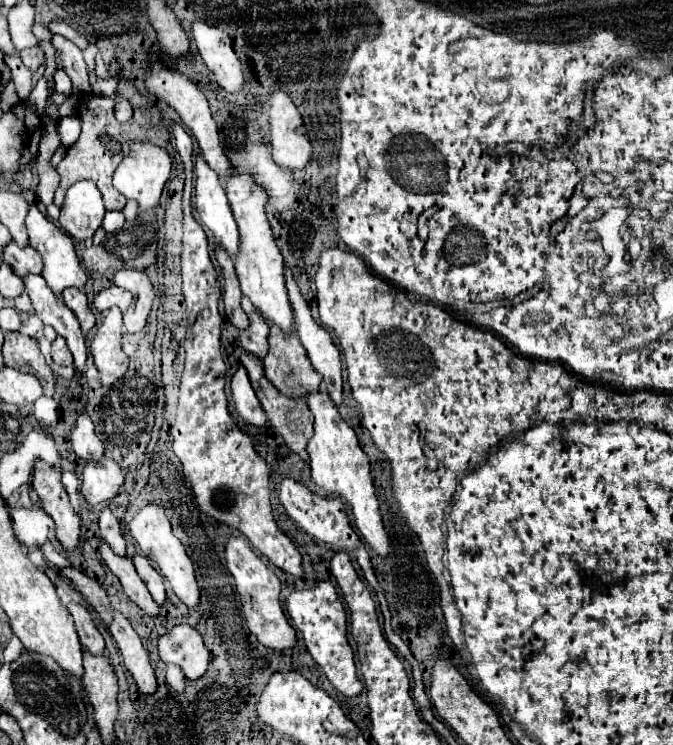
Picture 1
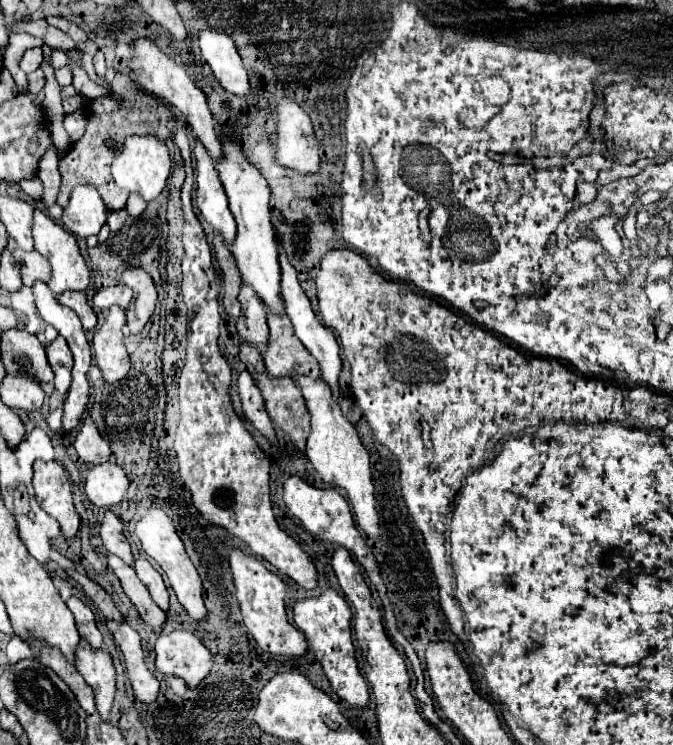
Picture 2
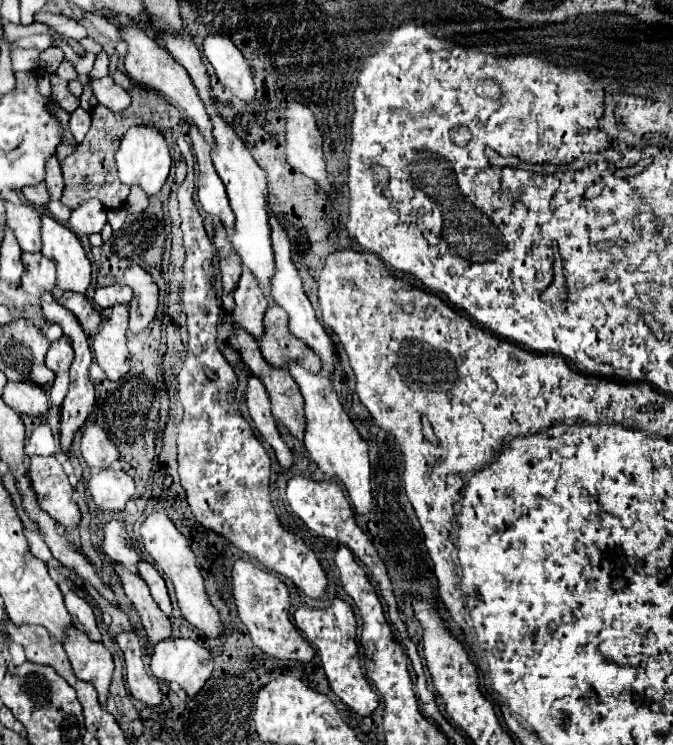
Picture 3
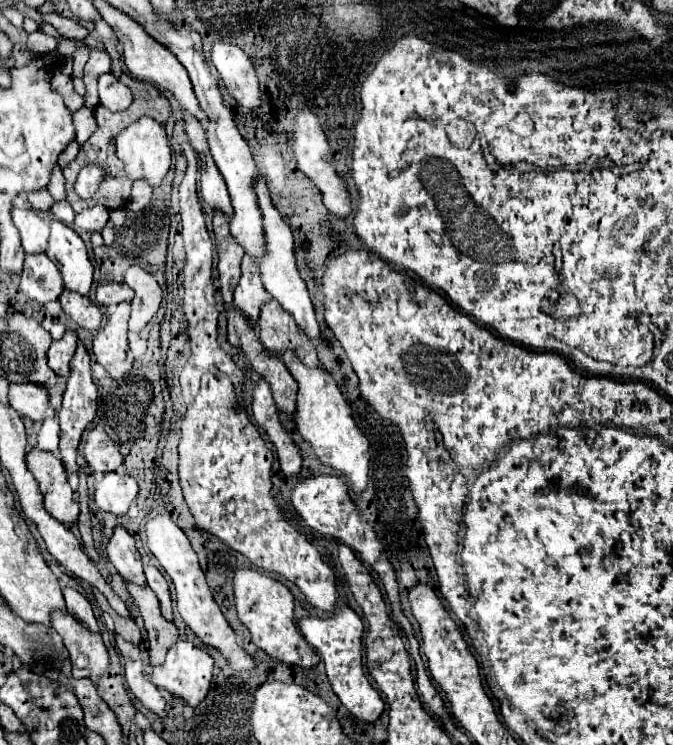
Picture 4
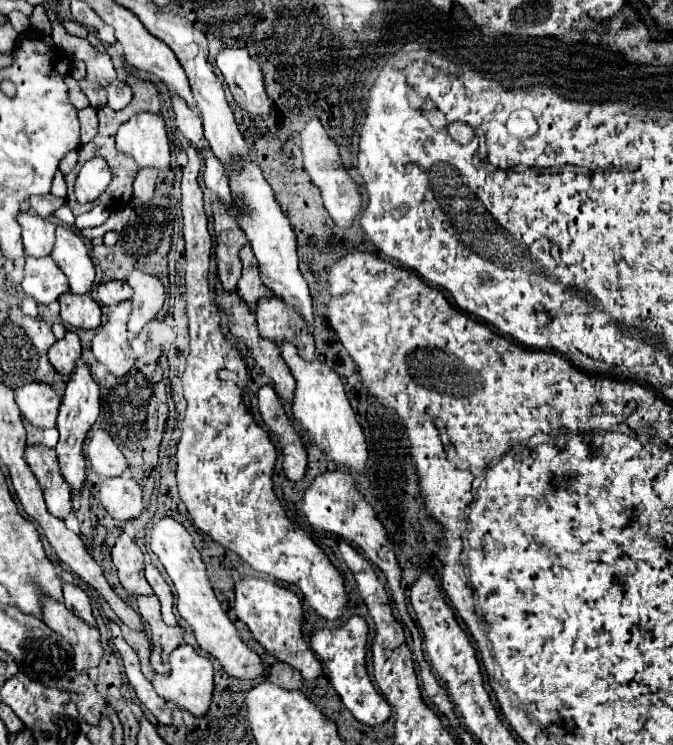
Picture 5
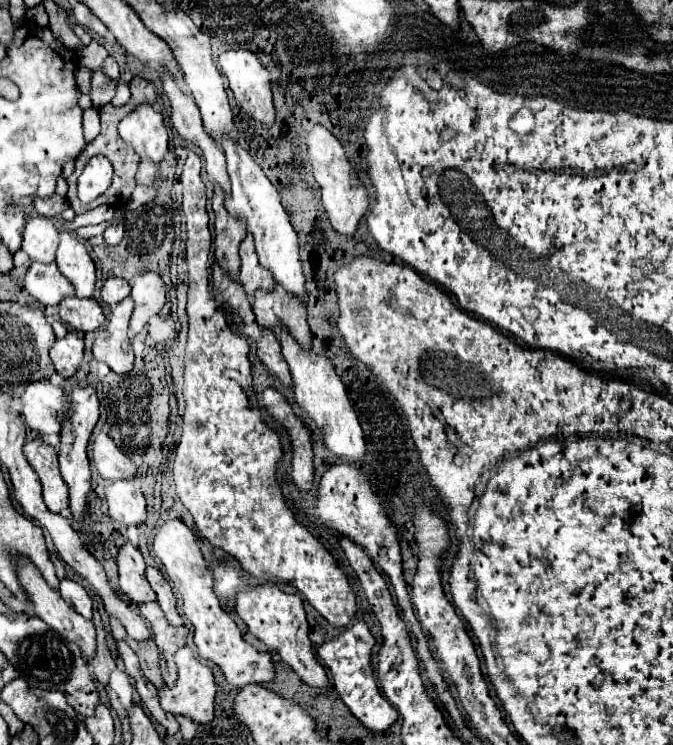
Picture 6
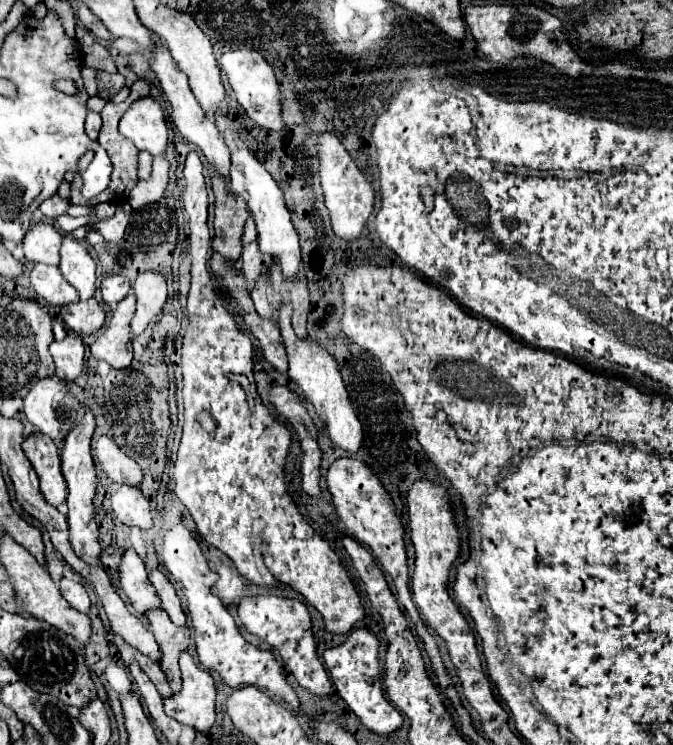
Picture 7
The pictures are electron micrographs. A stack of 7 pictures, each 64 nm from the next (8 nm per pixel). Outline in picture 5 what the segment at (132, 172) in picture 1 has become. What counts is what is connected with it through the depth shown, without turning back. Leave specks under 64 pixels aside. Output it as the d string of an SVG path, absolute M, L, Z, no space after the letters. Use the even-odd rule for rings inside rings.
M140 112L126 120L118 128L116 144L136 160L138 168L152 166L160 170L170 162L168 134L160 114Z

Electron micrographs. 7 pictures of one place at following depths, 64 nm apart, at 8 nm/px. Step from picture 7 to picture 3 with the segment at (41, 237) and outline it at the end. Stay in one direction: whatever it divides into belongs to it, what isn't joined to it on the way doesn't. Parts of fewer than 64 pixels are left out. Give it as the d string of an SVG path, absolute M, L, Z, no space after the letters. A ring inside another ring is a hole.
M4 202L6 222L14 230L18 244L24 252L40 252L40 214L34 206L22 204L16 206L12 202Z

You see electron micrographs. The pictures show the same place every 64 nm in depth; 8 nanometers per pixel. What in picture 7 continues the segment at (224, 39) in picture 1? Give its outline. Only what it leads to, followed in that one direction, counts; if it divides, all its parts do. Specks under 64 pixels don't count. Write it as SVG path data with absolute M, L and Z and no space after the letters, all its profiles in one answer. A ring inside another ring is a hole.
M242 48L242 50L226 52L220 62L222 62L222 70L226 72L228 82L230 82L232 90L236 92L236 98L242 104L242 108L246 110L246 114L258 126L262 126L266 130L274 130L274 132L284 130L280 88L278 88L278 82L276 82L276 76L274 76L274 68L266 62L266 58L258 50Z

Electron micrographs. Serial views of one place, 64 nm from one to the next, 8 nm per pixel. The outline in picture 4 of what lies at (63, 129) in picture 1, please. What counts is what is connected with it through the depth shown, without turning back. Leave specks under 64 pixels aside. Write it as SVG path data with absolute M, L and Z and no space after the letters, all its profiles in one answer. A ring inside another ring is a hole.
M80 108L74 112L74 128L76 128L76 142L84 144L96 130L96 118L92 108Z

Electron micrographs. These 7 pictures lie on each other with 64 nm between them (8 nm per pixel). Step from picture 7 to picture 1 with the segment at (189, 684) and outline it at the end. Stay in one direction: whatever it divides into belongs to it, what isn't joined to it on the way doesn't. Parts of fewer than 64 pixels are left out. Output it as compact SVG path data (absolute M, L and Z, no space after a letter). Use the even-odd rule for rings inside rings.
M188 624L172 628L158 638L158 654L164 664L178 666L188 680L204 676L210 664L210 654L202 642L202 636Z

